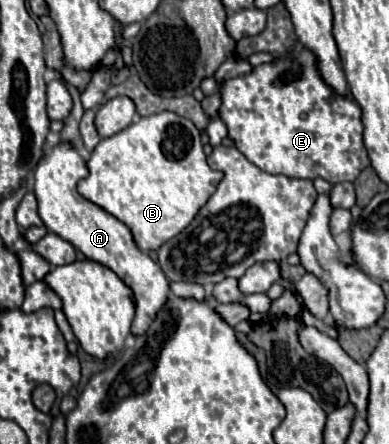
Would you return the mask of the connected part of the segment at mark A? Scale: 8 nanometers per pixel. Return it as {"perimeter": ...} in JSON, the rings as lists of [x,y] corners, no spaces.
{"perimeter":[[[59,142],[51,148],[49,154],[43,154],[33,172],[33,192],[39,204],[39,216],[47,230],[73,244],[89,260],[111,268],[133,290],[137,314],[131,332],[137,336],[149,328],[149,322],[153,322],[153,314],[157,314],[157,310],[165,304],[165,298],[169,294],[169,280],[161,272],[159,264],[149,254],[137,248],[131,230],[121,220],[117,220],[103,208],[97,208],[93,202],[85,200],[77,192],[77,182],[87,174],[87,162],[71,142]]]}

